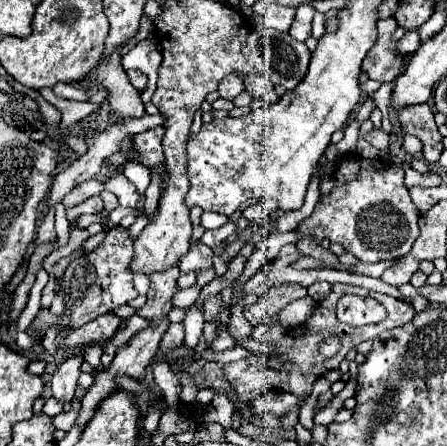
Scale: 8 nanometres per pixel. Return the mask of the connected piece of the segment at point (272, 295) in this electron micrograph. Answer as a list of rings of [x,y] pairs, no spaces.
[[[276,284],[272,286],[264,296],[260,296],[252,306],[244,308],[244,316],[246,320],[252,324],[252,328],[260,326],[266,322],[268,316],[278,314],[282,308],[286,308],[288,304],[304,298],[308,292],[302,284]]]

